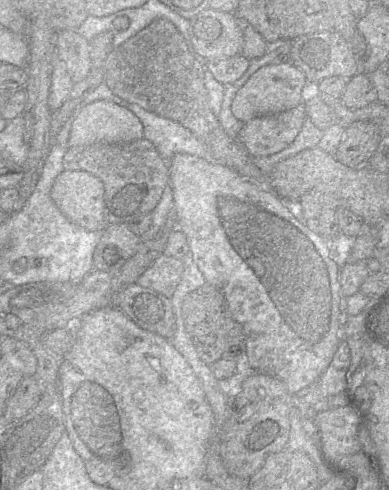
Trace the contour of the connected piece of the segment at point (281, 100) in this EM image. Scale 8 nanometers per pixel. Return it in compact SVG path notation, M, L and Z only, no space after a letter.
M290 61L269 64L259 68L237 91L231 105L232 114L245 123L253 118L288 110L301 105L308 94L308 81L304 73Z

